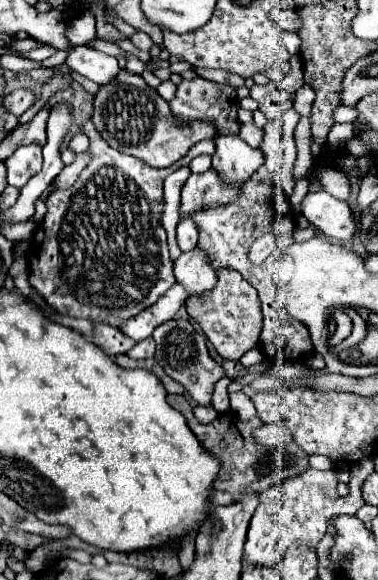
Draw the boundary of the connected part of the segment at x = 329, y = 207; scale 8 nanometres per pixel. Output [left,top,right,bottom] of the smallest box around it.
[301,191,355,241]

